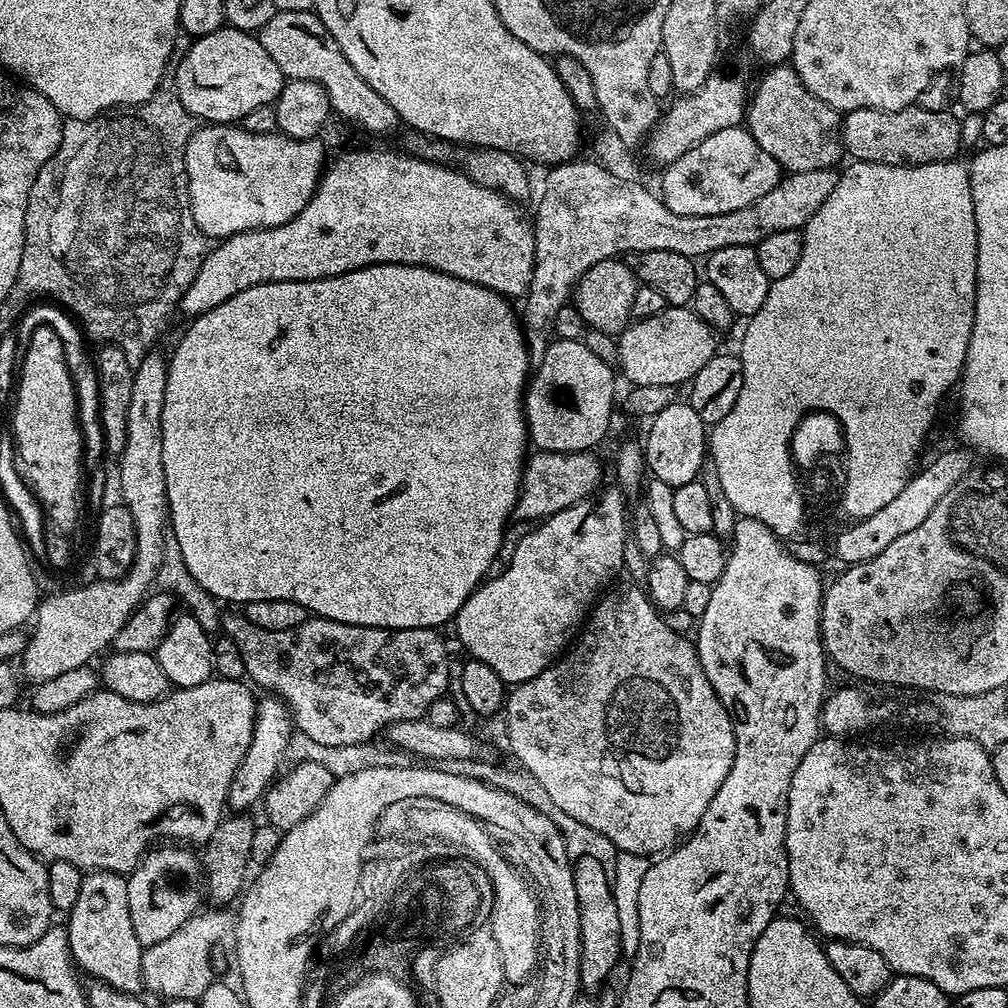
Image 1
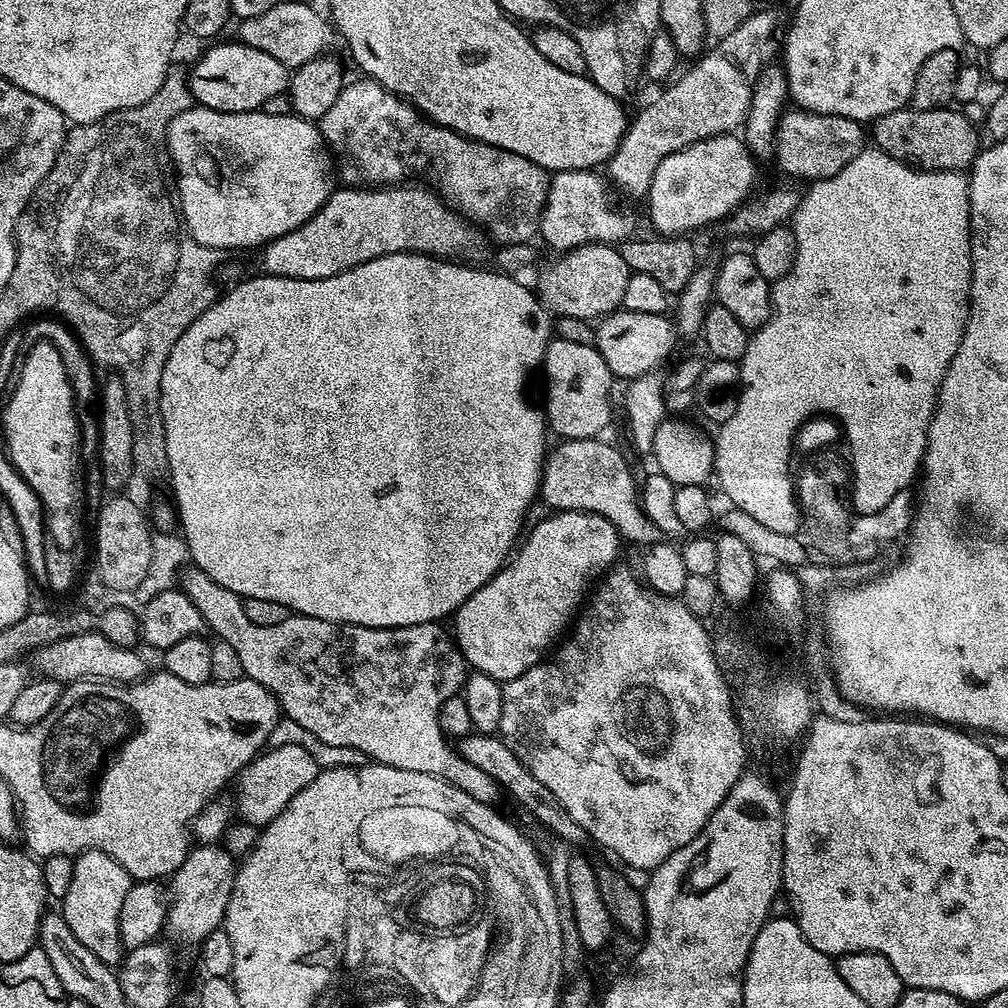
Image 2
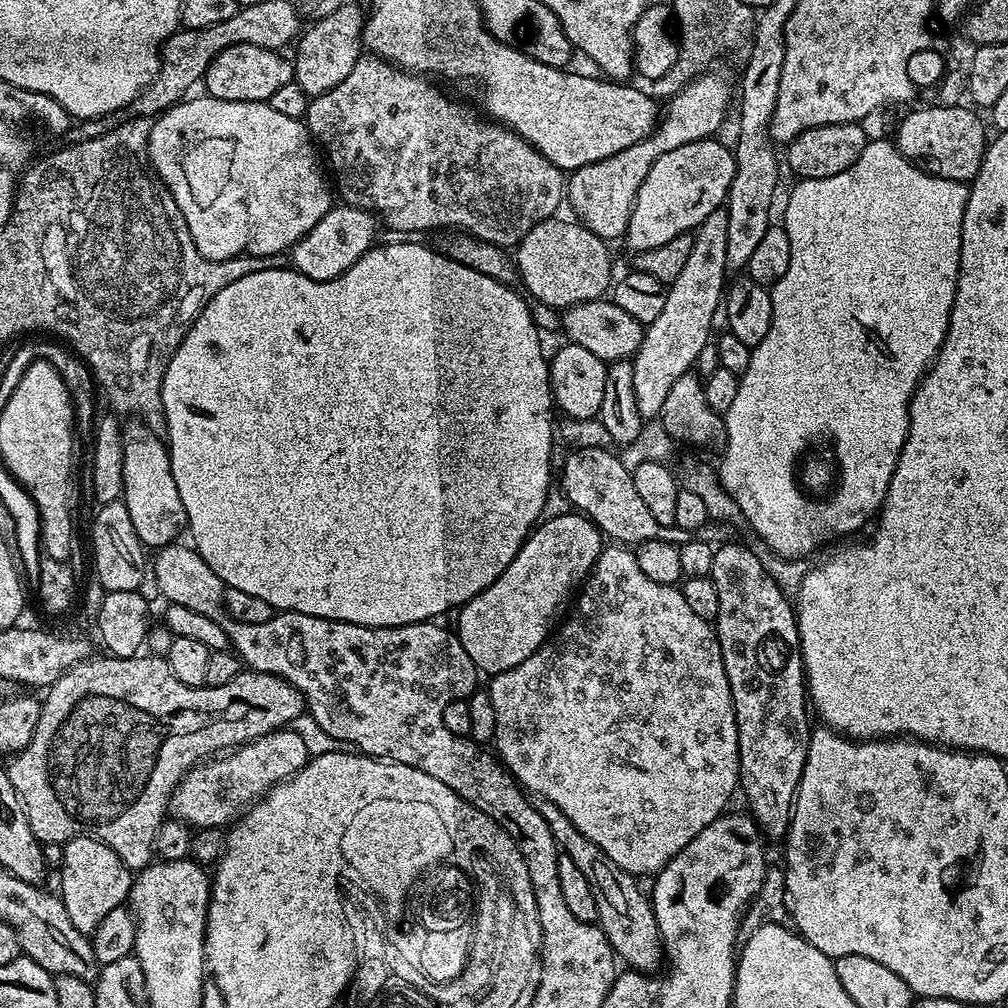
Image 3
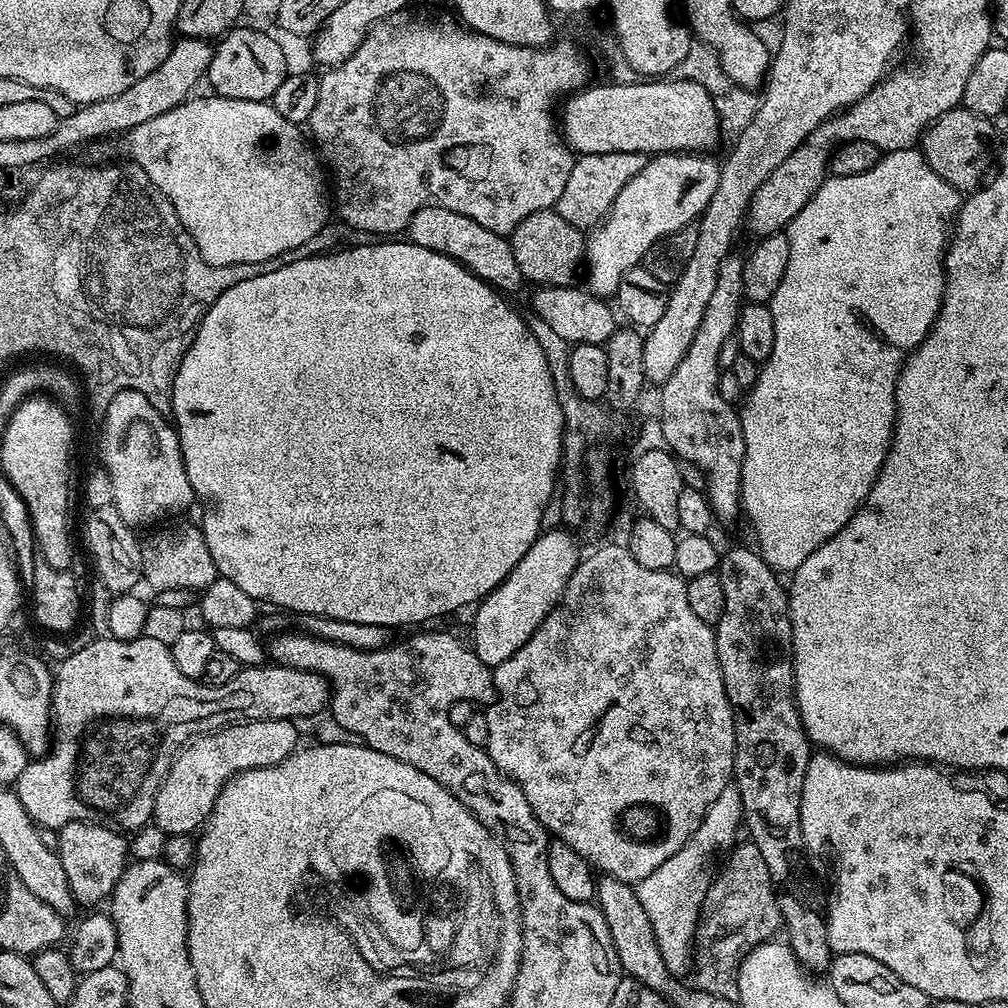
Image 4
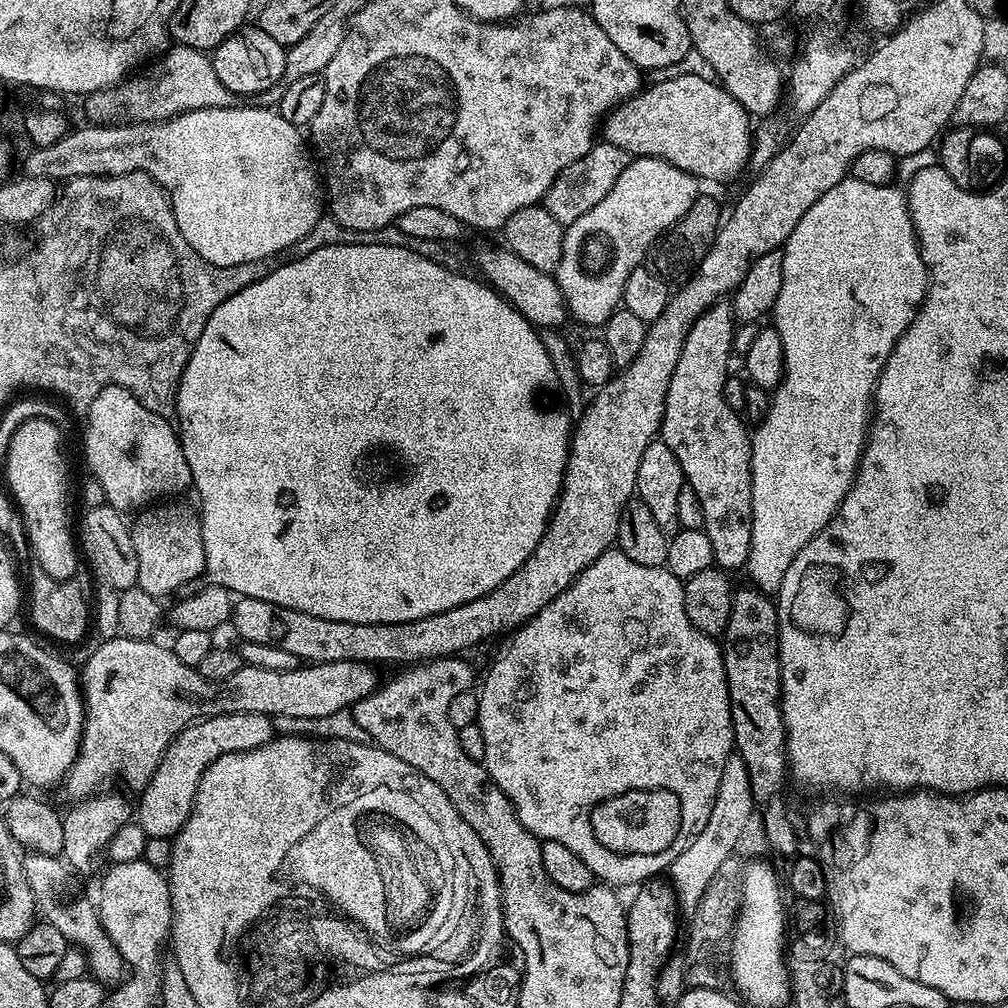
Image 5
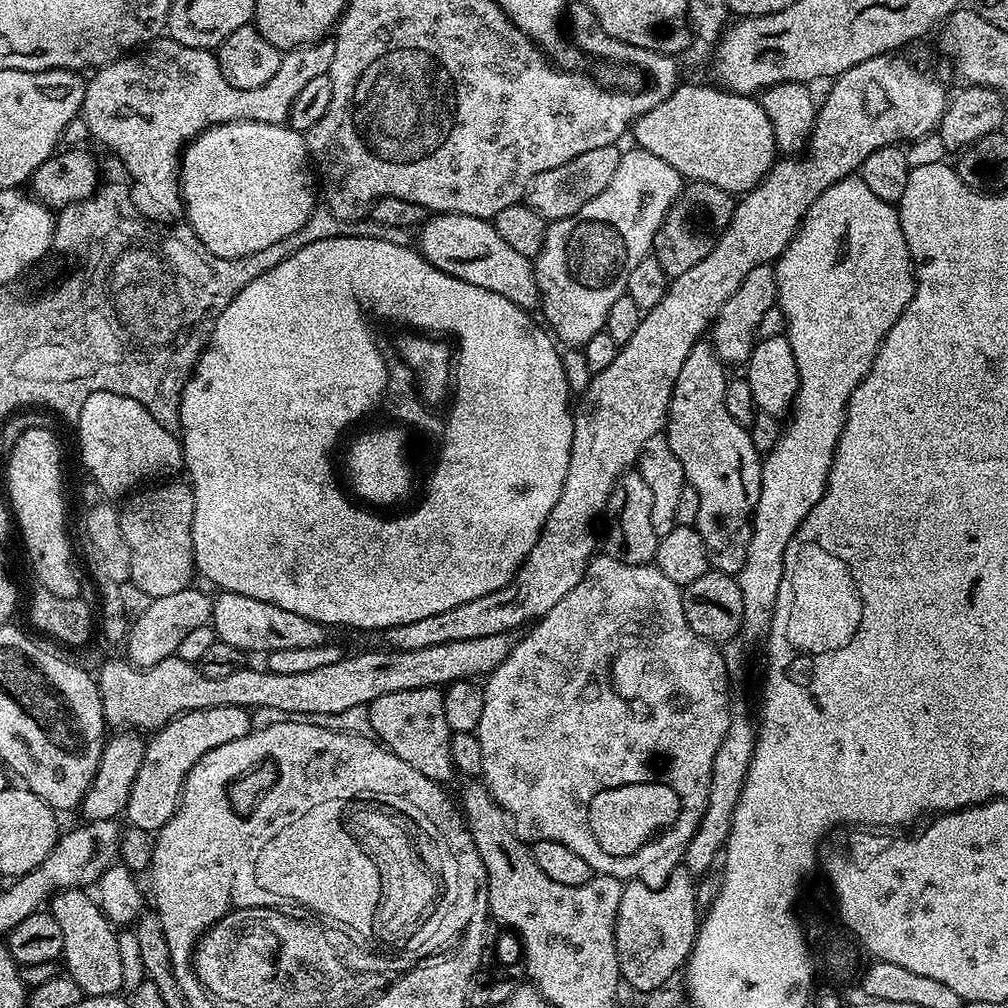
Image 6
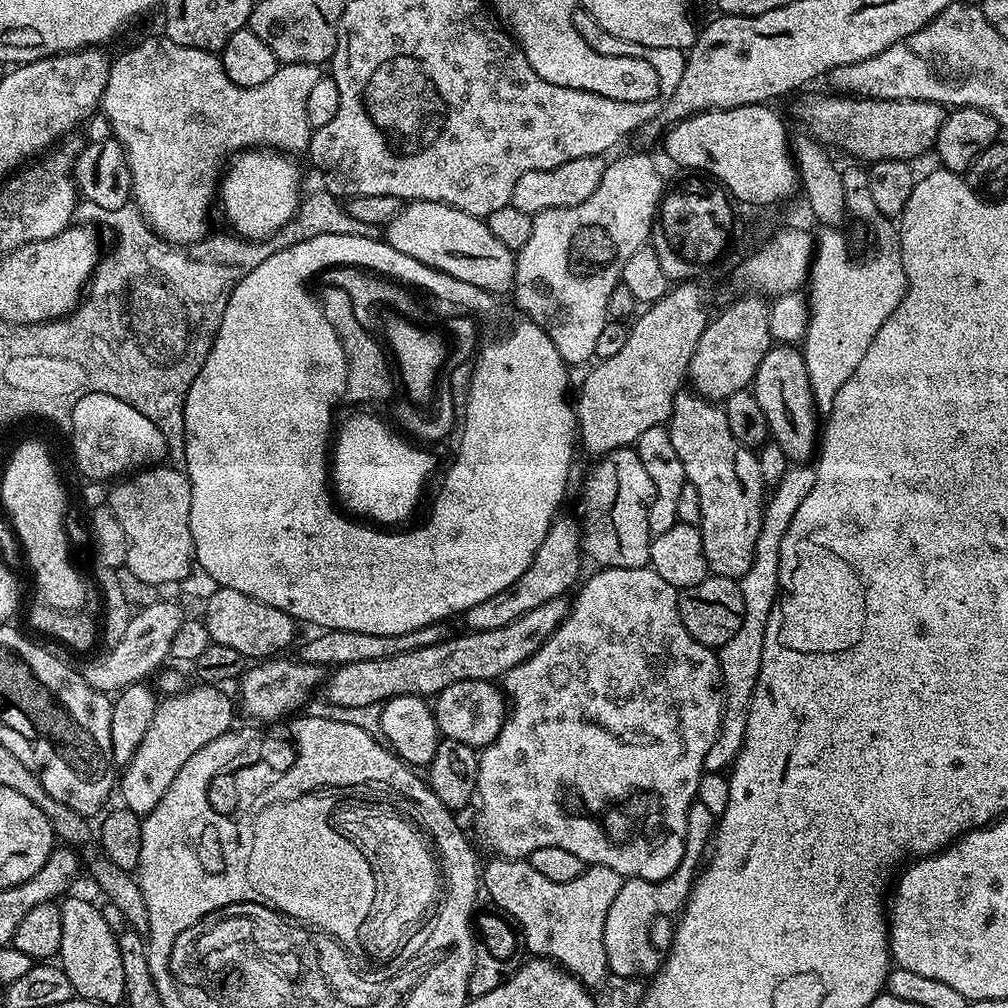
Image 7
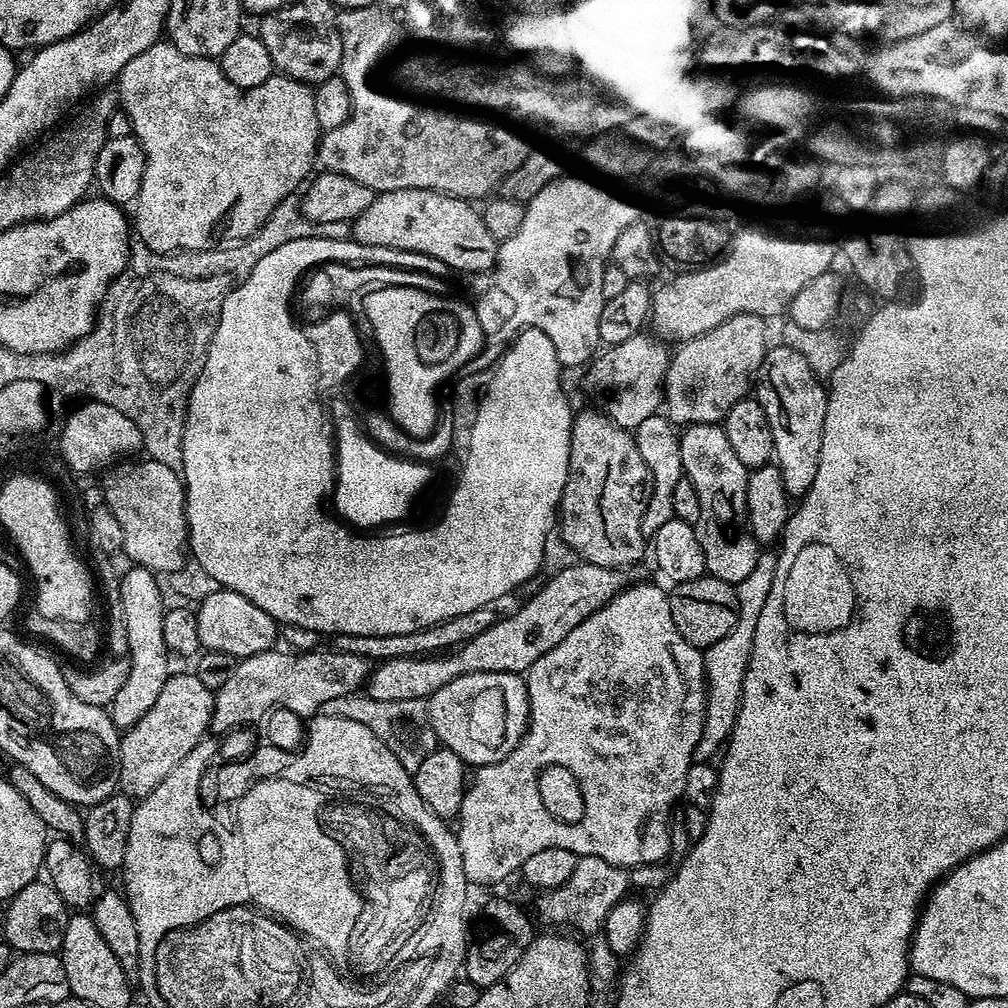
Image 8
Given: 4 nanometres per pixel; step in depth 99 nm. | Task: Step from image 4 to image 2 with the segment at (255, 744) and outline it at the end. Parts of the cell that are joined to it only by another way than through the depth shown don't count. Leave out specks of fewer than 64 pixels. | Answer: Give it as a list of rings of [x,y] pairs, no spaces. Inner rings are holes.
[[[291,744],[261,751],[256,759],[245,766],[235,781],[235,815],[246,824],[263,826],[270,823],[274,818],[278,818],[278,814],[282,814],[282,810],[286,810],[294,794],[306,790],[306,786],[314,782],[314,778],[321,770],[320,763],[313,758],[310,750],[302,750],[302,746]]]

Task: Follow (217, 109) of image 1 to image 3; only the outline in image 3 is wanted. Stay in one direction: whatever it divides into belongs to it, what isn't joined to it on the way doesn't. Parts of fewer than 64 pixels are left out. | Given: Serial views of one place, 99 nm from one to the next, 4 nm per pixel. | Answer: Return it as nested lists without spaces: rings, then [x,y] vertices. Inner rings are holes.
[[[250,44],[230,46],[210,62],[202,84],[207,95],[222,98],[226,102],[268,102],[274,90],[293,83],[292,60],[275,48],[263,48]]]

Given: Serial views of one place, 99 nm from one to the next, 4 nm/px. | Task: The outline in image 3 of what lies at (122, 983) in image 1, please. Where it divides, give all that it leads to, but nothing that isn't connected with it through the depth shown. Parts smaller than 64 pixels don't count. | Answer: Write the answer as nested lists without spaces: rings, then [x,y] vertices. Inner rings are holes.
[[[81,834],[67,840],[62,852],[64,861],[60,864],[59,898],[66,906],[66,914],[70,914],[74,927],[85,934],[95,934],[102,918],[127,901],[134,879],[133,869],[127,868],[110,846],[92,836]]]

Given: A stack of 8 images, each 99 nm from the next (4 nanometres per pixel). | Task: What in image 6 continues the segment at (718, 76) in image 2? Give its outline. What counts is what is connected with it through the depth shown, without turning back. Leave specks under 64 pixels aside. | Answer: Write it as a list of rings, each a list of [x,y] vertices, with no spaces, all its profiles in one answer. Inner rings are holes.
[[[616,144],[597,146],[594,150],[589,150],[587,154],[578,154],[570,162],[562,166],[554,166],[554,170],[546,170],[538,174],[528,184],[524,191],[523,203],[530,206],[542,217],[545,222],[570,218],[570,214],[578,214],[590,198],[598,198],[602,190],[606,190],[610,178],[614,178],[614,170],[618,170],[621,149]]]

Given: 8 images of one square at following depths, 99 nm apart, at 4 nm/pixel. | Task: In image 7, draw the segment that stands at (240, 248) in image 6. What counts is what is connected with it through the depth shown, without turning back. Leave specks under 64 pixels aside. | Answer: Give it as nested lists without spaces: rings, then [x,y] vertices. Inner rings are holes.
[[[250,148],[235,153],[227,161],[218,181],[218,208],[224,211],[228,224],[237,237],[266,240],[286,222],[300,206],[300,168],[291,155],[271,148]]]

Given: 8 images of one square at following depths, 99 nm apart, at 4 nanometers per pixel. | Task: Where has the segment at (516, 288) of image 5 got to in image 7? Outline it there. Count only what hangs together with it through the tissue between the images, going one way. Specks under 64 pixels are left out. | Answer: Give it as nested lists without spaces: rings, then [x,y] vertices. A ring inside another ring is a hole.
[[[413,200],[405,203],[398,213],[384,228],[384,239],[394,250],[401,254],[410,254],[410,258],[418,258],[418,262],[426,262],[439,272],[450,274],[450,278],[462,278],[462,282],[470,282],[470,286],[478,286],[482,290],[499,294],[499,292],[513,291],[516,283],[516,258],[512,251],[494,234],[490,234],[487,223],[479,216],[471,216],[449,204],[442,202],[426,202]]]

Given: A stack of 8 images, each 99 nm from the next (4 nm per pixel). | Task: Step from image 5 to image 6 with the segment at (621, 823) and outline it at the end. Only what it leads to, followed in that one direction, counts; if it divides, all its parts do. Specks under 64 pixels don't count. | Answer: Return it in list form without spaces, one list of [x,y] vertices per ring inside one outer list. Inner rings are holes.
[[[623,784],[594,794],[588,807],[590,834],[598,838],[602,850],[615,856],[634,854],[660,833],[671,829],[680,813],[680,799],[675,790],[665,784]]]

